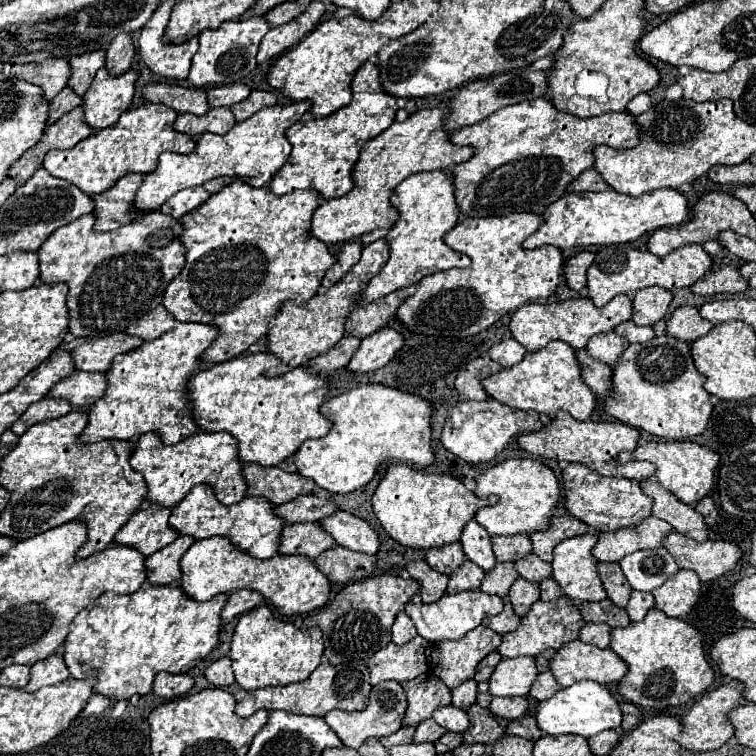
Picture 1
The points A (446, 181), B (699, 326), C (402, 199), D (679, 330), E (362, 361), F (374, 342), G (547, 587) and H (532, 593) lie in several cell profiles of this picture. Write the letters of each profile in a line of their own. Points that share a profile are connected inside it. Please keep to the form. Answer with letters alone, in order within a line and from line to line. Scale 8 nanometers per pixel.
A C
B D
E F
G
H

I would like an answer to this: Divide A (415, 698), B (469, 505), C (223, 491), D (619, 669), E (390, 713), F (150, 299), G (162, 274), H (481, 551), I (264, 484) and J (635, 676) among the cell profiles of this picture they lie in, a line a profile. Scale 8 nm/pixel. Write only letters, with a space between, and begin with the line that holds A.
A
B
C
D
E
F G
H
I
J

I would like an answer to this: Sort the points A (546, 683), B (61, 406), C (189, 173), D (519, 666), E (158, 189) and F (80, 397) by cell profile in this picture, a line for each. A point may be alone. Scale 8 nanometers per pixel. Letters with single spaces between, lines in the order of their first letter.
A
B
C E
D
F

